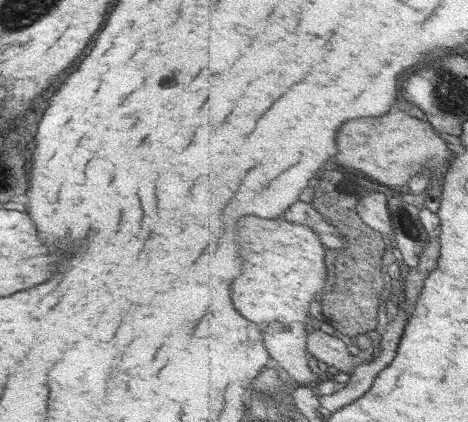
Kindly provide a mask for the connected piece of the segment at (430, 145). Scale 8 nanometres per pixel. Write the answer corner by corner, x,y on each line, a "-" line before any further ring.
393,110
389,116
357,118
349,120
337,136
341,152
335,156
339,164
355,168
381,184
393,184
406,188
409,178
417,172
445,166
449,156
447,142
433,132
429,122
421,122
403,110

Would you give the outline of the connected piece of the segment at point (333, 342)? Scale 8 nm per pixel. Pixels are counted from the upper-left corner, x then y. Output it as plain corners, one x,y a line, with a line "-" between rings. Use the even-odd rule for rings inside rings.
315,328
313,330
306,330
306,332
307,351
317,361
321,361
328,367
332,367
338,373
353,372
353,370
358,369
358,366
363,366
354,362
353,355
349,353
347,345
341,341
341,338

